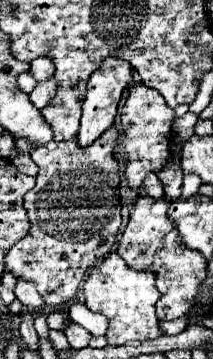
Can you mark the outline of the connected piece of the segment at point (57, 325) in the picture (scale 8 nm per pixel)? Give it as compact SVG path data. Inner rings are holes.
M53 311L53 313L47 315L47 325L49 325L49 329L63 331L69 323L71 323L71 319L69 319L69 313L67 313L67 311Z

